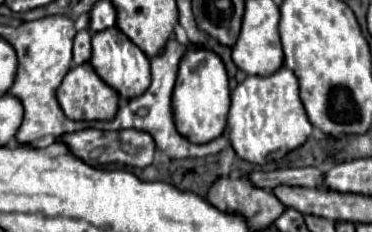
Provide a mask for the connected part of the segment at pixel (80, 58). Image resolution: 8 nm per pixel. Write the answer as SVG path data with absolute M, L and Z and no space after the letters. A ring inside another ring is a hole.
M88 29L76 33L76 37L74 37L74 65L82 65L82 63L90 61L90 57L92 57L90 39L92 39L92 35Z

